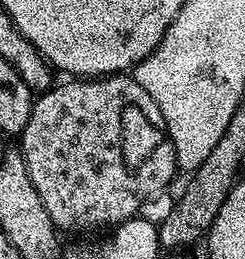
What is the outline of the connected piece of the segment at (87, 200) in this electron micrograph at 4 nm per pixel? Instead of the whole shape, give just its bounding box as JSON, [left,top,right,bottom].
[19,74,179,230]

